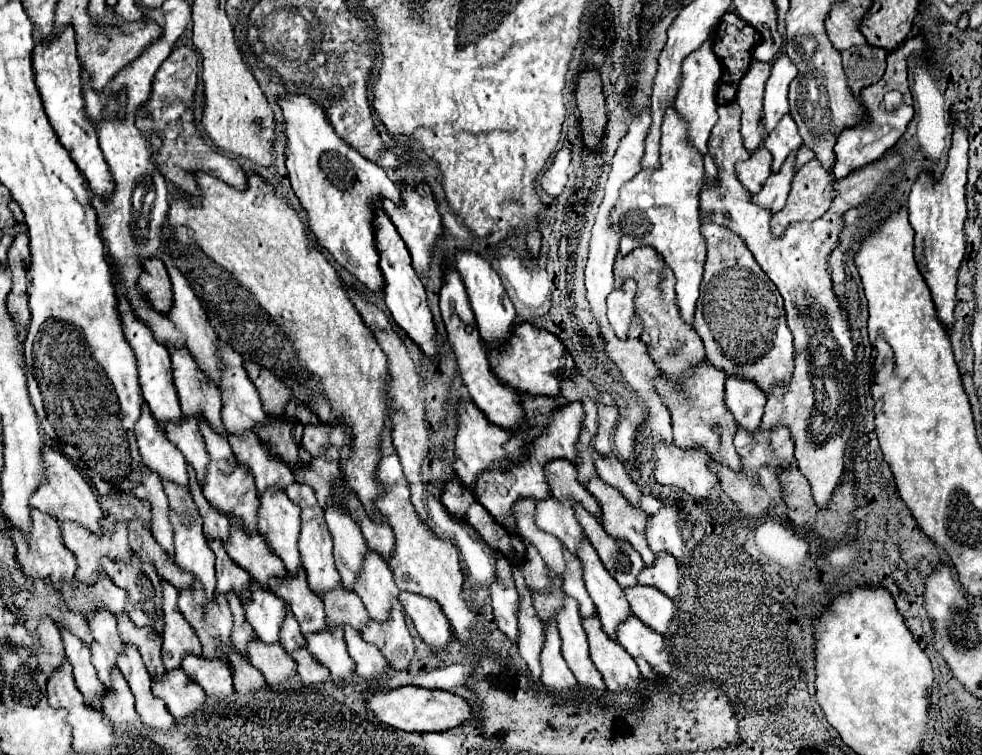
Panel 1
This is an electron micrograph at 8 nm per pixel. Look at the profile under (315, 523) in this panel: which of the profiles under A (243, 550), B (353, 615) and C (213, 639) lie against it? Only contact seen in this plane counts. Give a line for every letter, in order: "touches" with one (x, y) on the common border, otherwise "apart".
A: apart
B: touches (331, 591)
C: apart

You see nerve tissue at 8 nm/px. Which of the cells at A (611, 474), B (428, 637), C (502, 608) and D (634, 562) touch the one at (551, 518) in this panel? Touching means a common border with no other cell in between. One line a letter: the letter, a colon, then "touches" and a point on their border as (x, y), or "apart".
A: apart
B: apart
C: apart
D: touches (579, 523)

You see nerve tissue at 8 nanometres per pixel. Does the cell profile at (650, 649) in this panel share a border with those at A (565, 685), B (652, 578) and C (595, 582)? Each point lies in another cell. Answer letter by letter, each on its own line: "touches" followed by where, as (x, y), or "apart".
A: apart
B: apart
C: touches (619, 627)

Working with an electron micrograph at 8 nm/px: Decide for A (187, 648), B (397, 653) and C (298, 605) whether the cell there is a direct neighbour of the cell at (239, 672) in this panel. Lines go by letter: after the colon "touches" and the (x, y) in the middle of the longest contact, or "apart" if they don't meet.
A: apart
B: apart
C: apart

